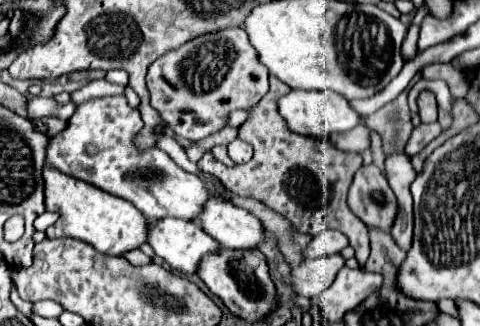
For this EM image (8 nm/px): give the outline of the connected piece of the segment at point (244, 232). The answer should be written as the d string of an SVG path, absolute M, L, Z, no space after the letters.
M218 196L208 198L196 224L220 246L232 250L252 250L264 240L264 226L256 216Z

